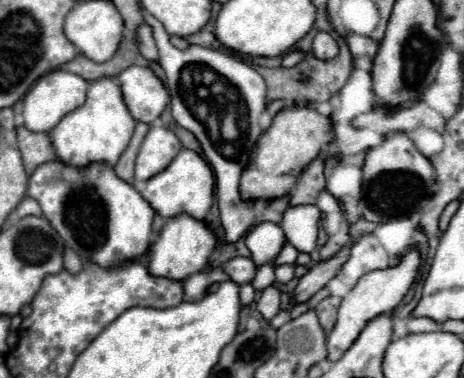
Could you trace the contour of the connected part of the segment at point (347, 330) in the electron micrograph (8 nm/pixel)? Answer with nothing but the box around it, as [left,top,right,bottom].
[328,248,420,362]

